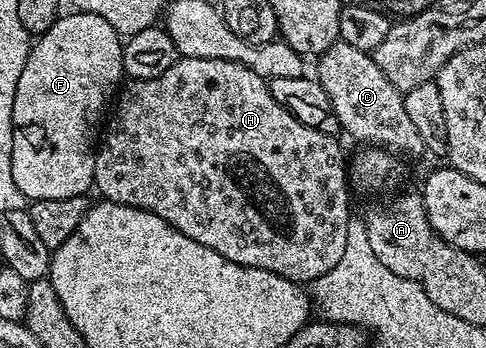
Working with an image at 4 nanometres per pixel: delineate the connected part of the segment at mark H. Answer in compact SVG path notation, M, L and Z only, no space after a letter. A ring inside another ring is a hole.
M180 57L169 69L163 71L156 78L142 78L129 80L123 86L118 100L115 102L116 114L109 116L106 128L102 133L96 151L94 163L94 189L106 201L133 205L139 209L150 211L158 215L158 219L166 219L182 235L194 239L194 243L202 243L202 247L210 247L210 251L218 251L222 259L230 259L230 263L238 263L242 267L258 267L262 271L270 271L274 275L282 275L286 279L297 283L311 283L316 281L338 259L342 259L342 251L346 251L346 235L350 231L348 225L348 185L346 176L346 157L340 150L337 138L323 128L315 129L302 123L274 95L270 95L268 81L245 65L239 65L226 59L194 59Z

